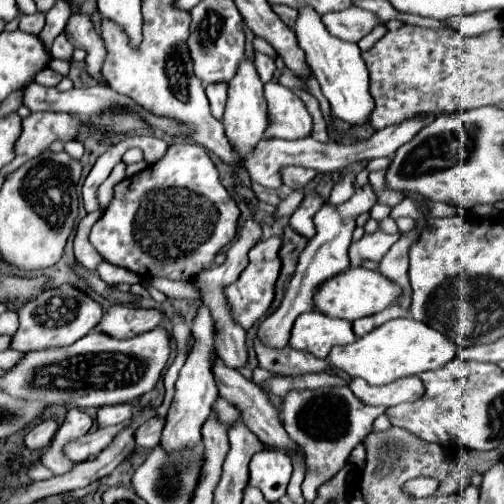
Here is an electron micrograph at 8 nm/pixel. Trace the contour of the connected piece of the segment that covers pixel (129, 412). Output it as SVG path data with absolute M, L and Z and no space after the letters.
M110 405L110 407L100 407L98 409L98 425L100 427L110 427L110 425L118 425L126 419L130 419L134 415L134 407L132 405Z

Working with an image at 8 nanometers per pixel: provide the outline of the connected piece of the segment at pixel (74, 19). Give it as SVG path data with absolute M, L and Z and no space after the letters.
M72 15L64 33L74 47L86 51L86 71L88 71L88 75L94 77L100 83L106 83L106 79L102 75L102 65L104 65L104 57L108 53L106 53L104 41L96 33L92 21L86 15Z

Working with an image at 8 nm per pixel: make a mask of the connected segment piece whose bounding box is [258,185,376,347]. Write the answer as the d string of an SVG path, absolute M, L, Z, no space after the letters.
M366 185L362 191L356 191L346 203L342 205L322 205L322 209L314 215L314 225L316 225L316 235L308 241L306 249L300 253L298 257L298 267L296 273L286 289L286 295L280 303L280 307L264 319L264 323L260 325L258 335L262 337L262 341L266 345L272 347L284 347L290 339L290 331L292 325L296 321L298 315L312 311L314 309L314 293L318 289L318 285L322 285L324 281L336 277L338 273L342 273L342 269L348 269L350 259L348 259L348 245L352 243L352 233L356 227L356 217L368 209L372 209L376 203L376 193L372 191L370 185Z

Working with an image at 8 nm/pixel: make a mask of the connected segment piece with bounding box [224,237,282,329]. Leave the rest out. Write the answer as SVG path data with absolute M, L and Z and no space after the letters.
M270 237L264 243L256 243L248 251L248 259L250 259L248 267L240 273L236 283L232 283L224 289L224 295L232 307L232 315L244 329L250 329L254 325L254 321L268 311L268 307L274 299L274 283L280 273L280 257L278 257L280 245L282 245L280 237Z

